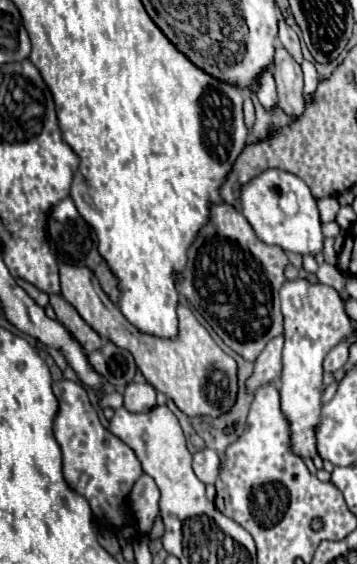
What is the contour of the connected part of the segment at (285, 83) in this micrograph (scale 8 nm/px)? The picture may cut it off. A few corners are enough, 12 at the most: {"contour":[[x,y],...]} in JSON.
{"contour":[[278,44],[274,80],[278,106],[292,118],[304,112],[302,70]]}

